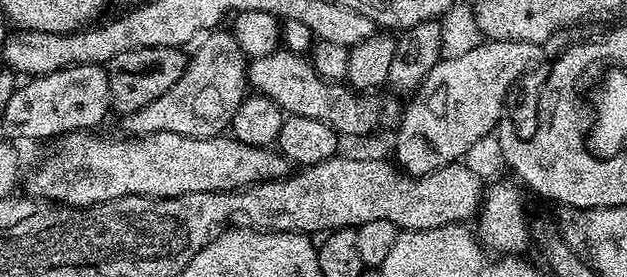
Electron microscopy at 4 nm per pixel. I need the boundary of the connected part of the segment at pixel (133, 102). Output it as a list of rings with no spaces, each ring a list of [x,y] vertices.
[[[153,46],[152,48],[120,52],[120,56],[116,56],[105,67],[108,76],[108,92],[110,93],[109,109],[113,113],[115,110],[118,114],[132,114],[134,116],[152,104],[158,97],[163,96],[172,87],[172,84],[176,83],[176,80],[180,80],[181,74],[186,71],[188,58],[182,53],[183,51],[177,46]]]

